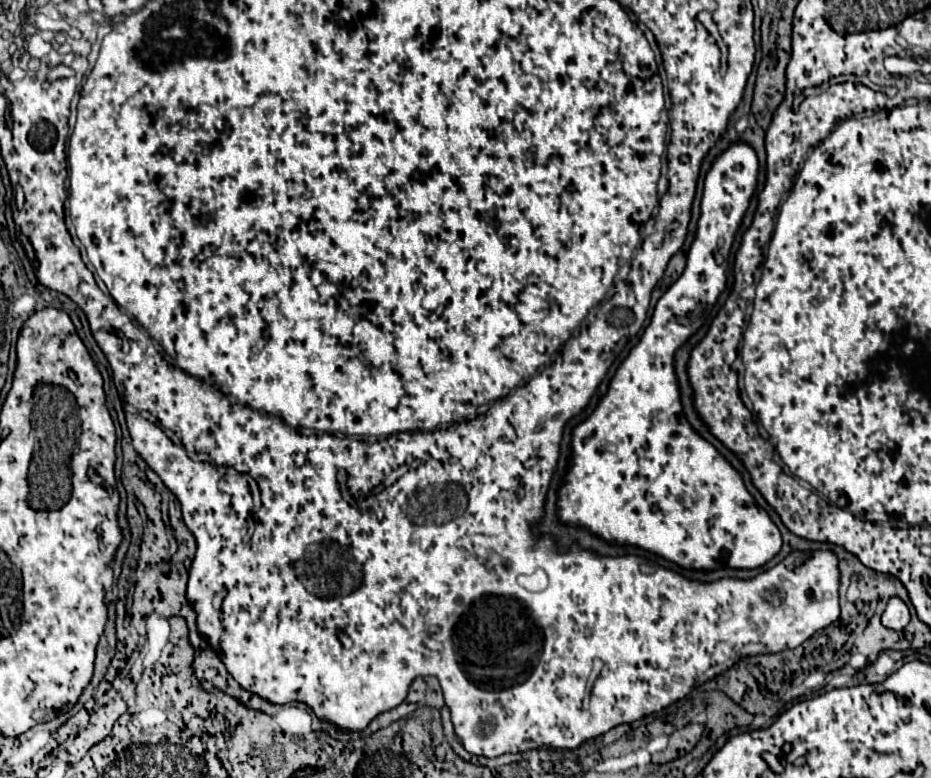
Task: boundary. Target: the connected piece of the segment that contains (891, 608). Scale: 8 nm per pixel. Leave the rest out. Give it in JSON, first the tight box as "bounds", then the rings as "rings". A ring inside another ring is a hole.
{"bounds":[881,597,909,631],"rings":[[[897,597],[889,599],[887,609],[885,609],[885,613],[881,615],[881,623],[883,623],[883,627],[887,627],[887,629],[901,631],[901,629],[909,623],[909,609],[907,609],[907,605],[905,605],[901,599],[897,599]]]}

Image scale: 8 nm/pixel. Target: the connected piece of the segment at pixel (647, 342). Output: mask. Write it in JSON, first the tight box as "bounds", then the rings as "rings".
{"bounds":[557,141,783,571],"rings":[[[745,141],[731,143],[711,163],[711,169],[705,175],[701,217],[697,223],[695,241],[687,253],[687,267],[657,301],[651,323],[643,331],[639,343],[629,351],[627,359],[615,371],[609,389],[597,403],[595,411],[573,429],[573,453],[569,457],[569,469],[563,475],[563,483],[557,491],[559,523],[587,529],[591,535],[603,541],[641,547],[679,565],[681,569],[715,571],[725,563],[731,569],[757,569],[769,563],[783,545],[777,525],[761,507],[757,507],[755,499],[745,489],[741,475],[687,423],[681,411],[679,387],[673,369],[673,355],[677,347],[681,347],[689,335],[701,327],[699,317],[695,317],[697,323],[693,325],[693,311],[699,305],[711,307],[725,289],[725,267],[719,265],[727,265],[735,231],[757,185],[758,171],[757,153]]]}

